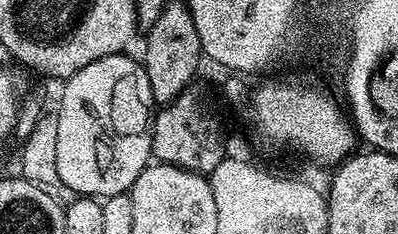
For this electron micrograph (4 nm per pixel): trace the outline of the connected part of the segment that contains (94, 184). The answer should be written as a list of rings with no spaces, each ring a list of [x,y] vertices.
[[[130,54],[105,56],[81,68],[61,88],[62,101],[56,109],[56,170],[60,174],[60,182],[78,196],[105,198],[121,192],[129,193],[138,175],[152,160],[150,130],[156,105],[145,68]]]

